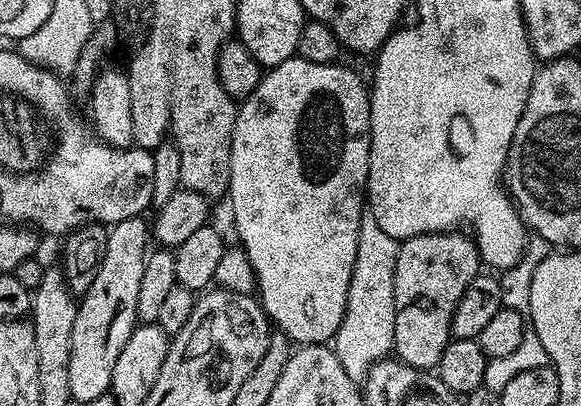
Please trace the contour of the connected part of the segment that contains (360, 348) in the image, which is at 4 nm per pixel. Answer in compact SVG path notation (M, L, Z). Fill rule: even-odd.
M365 213L360 219L358 253L354 257L354 273L350 277L350 293L346 297L346 313L334 340L334 350L350 381L363 384L375 363L393 354L394 345L394 273L400 243L383 231L374 217Z

